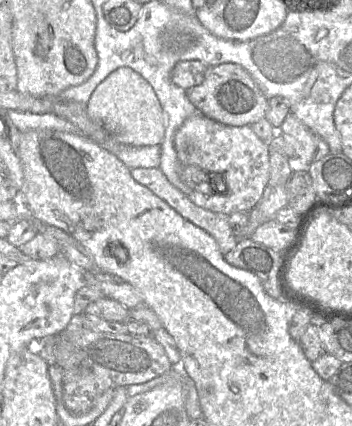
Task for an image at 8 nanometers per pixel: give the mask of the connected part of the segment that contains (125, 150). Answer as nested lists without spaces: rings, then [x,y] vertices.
[[[97,142],[95,143],[115,155],[129,169],[159,167],[159,145],[134,147],[124,144],[112,144],[108,142],[101,142],[101,144]]]

